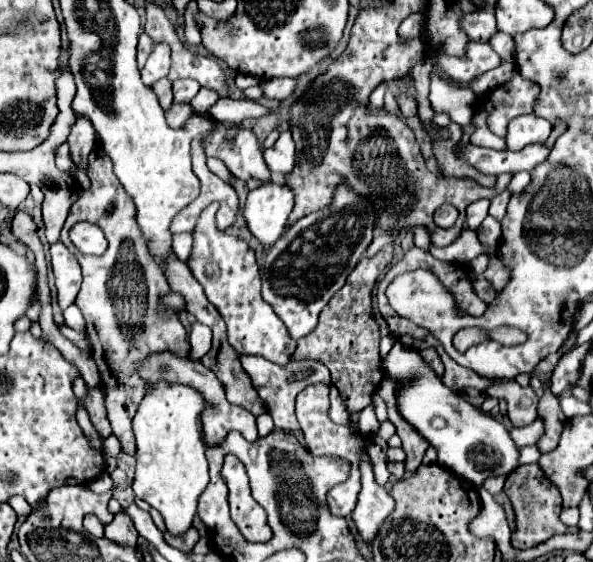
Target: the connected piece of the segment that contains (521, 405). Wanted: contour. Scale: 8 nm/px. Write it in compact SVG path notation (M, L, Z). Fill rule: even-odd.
M493 378L491 386L485 390L487 396L505 400L509 408L509 420L513 426L529 426L537 420L539 396L531 386L523 388L515 380Z

